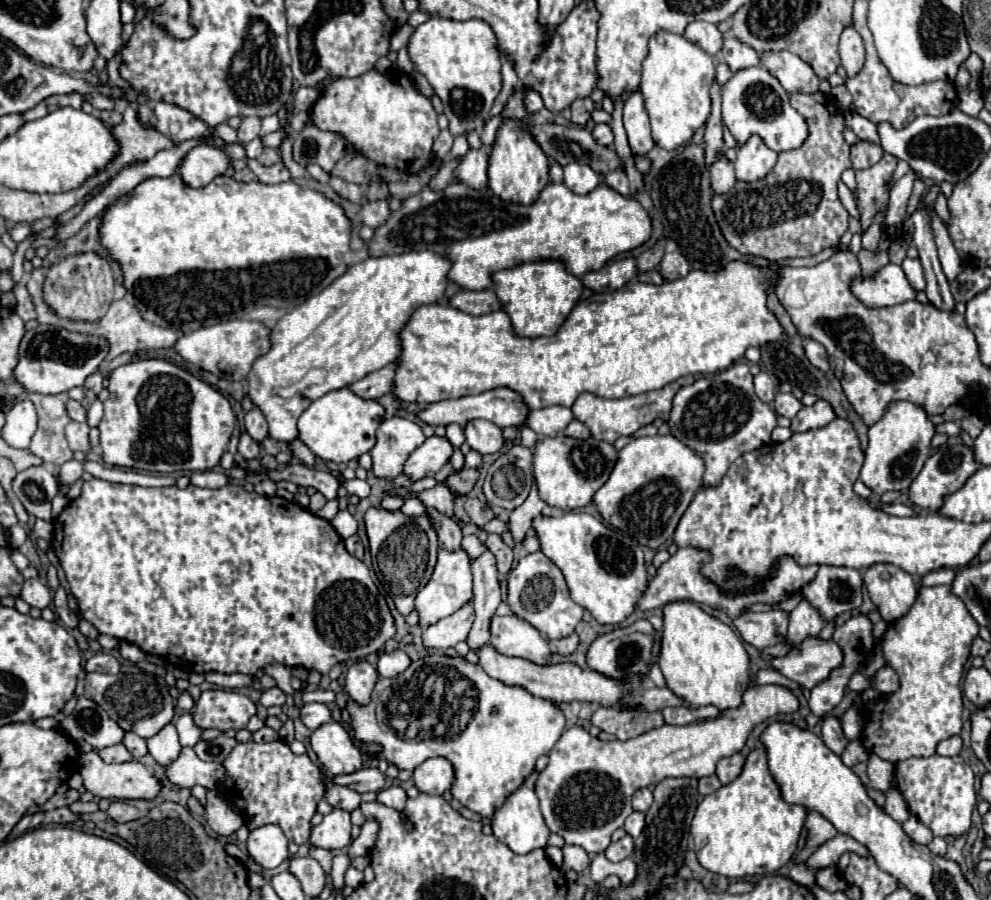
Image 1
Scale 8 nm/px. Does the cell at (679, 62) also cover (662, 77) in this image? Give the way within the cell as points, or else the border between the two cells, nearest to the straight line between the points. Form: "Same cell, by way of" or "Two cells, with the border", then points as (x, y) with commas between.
Same cell, by way of (670, 58)

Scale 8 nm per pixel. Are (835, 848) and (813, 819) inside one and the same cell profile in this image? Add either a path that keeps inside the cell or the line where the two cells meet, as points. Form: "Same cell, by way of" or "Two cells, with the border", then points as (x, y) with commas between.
Two cells, with the border (807, 862), (807, 859), (825, 841), (834, 839), (838, 834)

